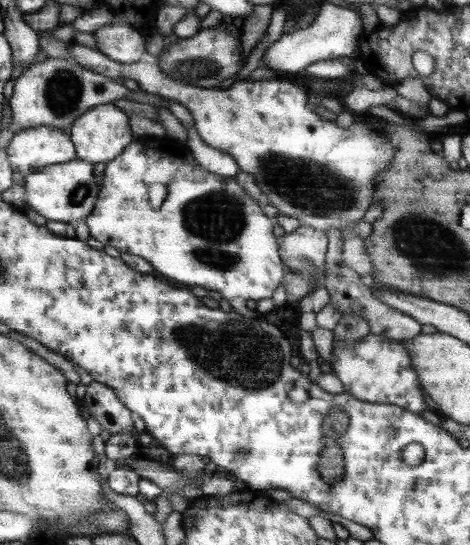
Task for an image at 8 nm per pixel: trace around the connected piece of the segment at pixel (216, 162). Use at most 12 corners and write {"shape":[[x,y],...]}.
{"shape":[[194,125],[184,148],[201,167],[233,179],[241,171],[230,154],[207,146]]}

